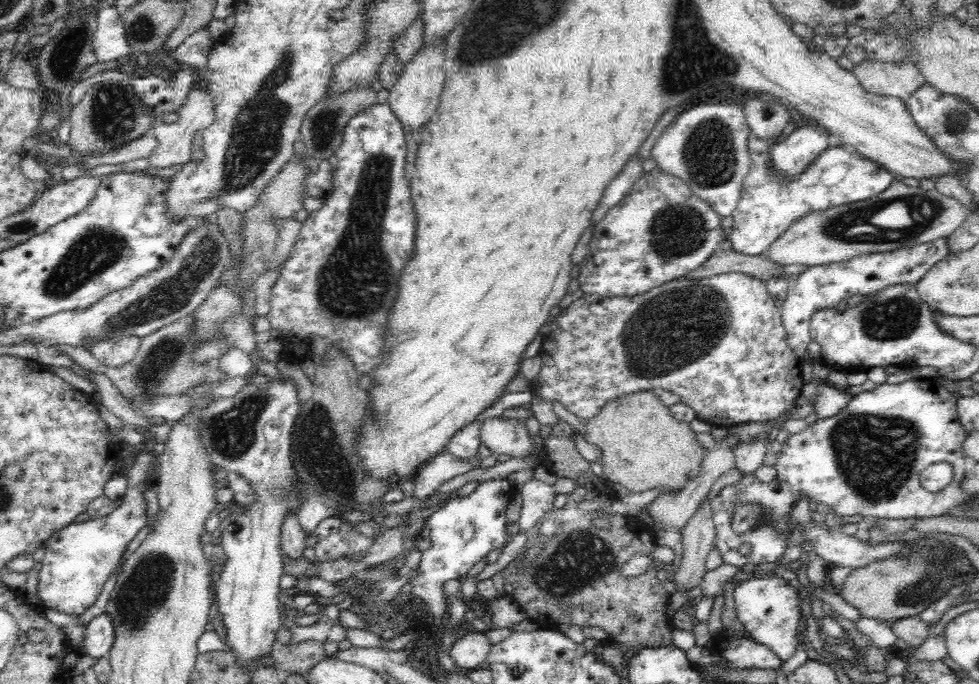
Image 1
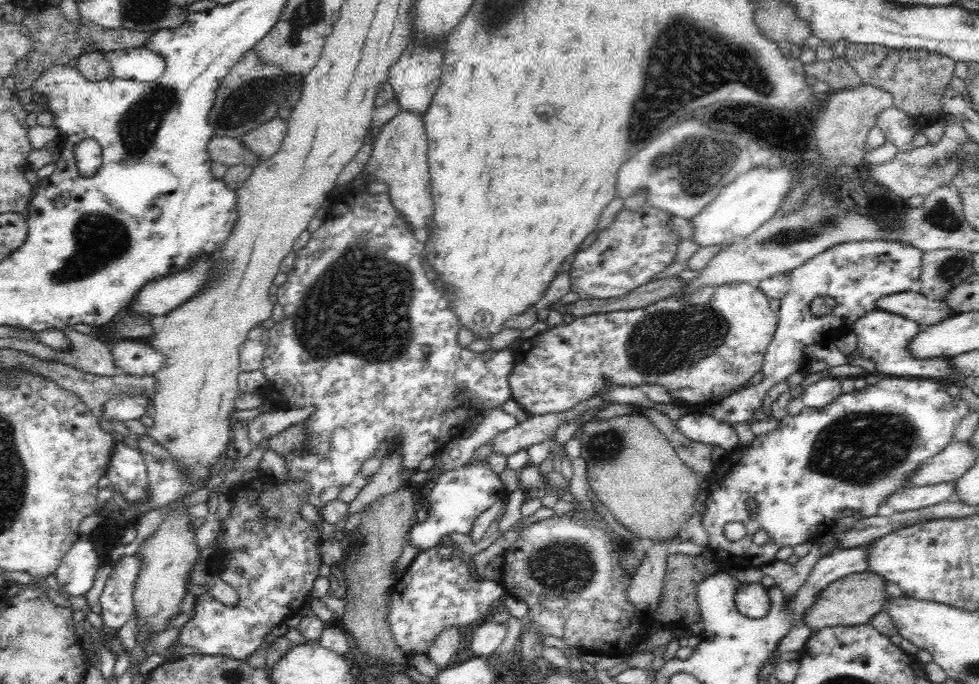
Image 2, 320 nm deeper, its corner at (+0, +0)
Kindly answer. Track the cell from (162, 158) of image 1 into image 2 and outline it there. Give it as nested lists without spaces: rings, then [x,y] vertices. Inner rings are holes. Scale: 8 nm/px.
[[[253,48],[248,50],[229,70],[217,90],[209,114],[209,123],[215,136],[240,139],[241,136],[278,117],[280,108],[292,110],[288,102],[289,94],[294,89],[301,92],[303,82],[304,76],[297,76],[291,72],[287,74],[279,64],[264,62]]]

